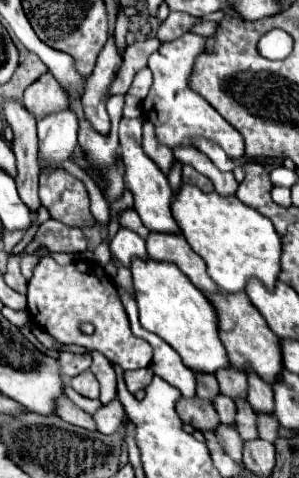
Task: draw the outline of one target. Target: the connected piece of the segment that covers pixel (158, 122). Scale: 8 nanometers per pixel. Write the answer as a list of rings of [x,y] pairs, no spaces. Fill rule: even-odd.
[[[184,33],[180,39],[160,45],[160,49],[150,55],[148,67],[154,75],[154,83],[148,97],[142,101],[142,111],[146,117],[150,115],[150,121],[156,127],[158,139],[170,149],[178,145],[190,145],[190,137],[202,135],[216,141],[226,151],[228,157],[238,159],[238,157],[244,157],[244,137],[232,125],[228,125],[226,119],[222,119],[220,113],[214,111],[204,97],[188,89],[192,63],[198,57],[198,53],[204,49],[204,43],[206,43],[204,37],[194,33]]]

